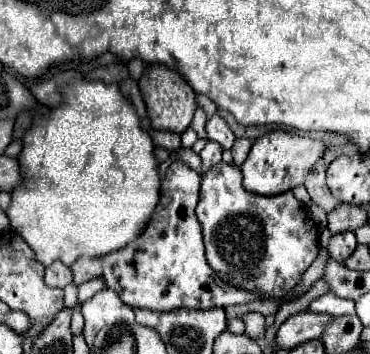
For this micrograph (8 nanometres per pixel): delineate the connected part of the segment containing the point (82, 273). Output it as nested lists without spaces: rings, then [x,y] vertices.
[[[173,162],[161,184],[161,198],[153,218],[137,242],[99,258],[79,258],[71,264],[73,284],[79,286],[91,278],[103,276],[107,286],[131,308],[147,308],[167,312],[175,308],[227,308],[235,304],[249,304],[265,300],[263,294],[251,294],[223,282],[207,264],[201,228],[195,216],[199,200],[199,174],[187,164]]]

